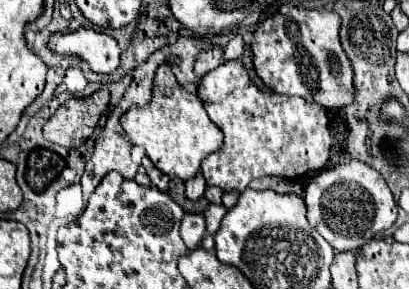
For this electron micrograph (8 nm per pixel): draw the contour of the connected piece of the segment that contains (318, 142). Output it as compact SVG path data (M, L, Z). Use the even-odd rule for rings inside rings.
M226 61L206 73L198 97L208 117L222 129L224 145L202 161L208 185L226 191L244 191L252 179L276 175L300 179L308 171L322 171L330 163L328 115L320 105L306 105L302 97L282 97L260 91L240 61Z

